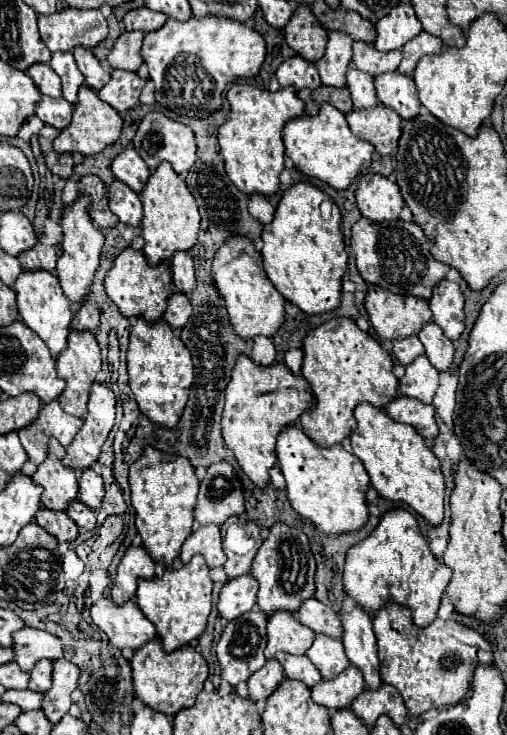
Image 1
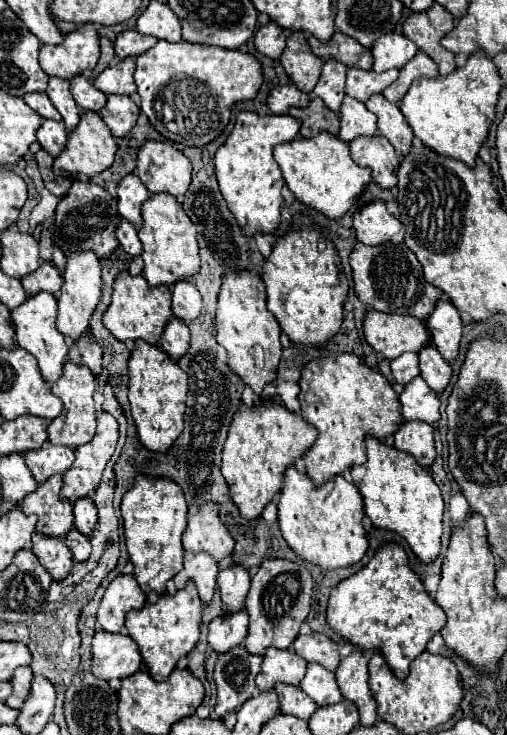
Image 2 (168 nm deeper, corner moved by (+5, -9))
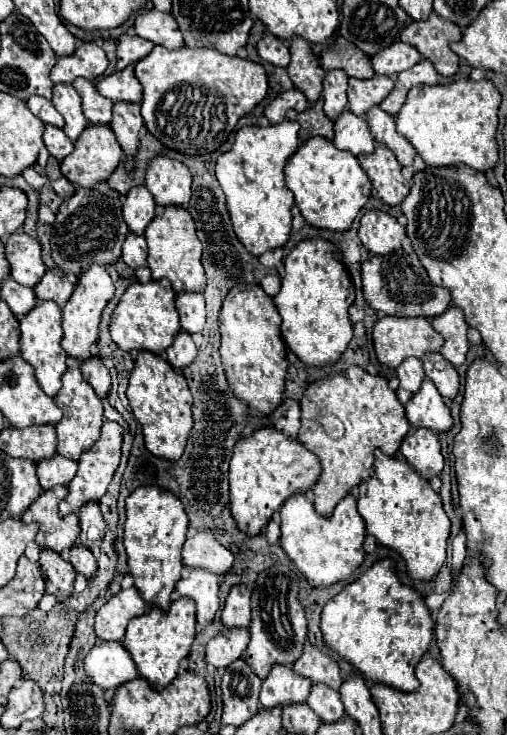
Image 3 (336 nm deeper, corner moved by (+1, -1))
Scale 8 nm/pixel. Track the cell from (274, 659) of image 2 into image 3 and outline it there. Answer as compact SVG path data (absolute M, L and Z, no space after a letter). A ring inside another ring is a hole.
M273 664L261 688L261 704L265 708L285 706L289 702L305 702L309 696L311 680L297 674L293 666Z

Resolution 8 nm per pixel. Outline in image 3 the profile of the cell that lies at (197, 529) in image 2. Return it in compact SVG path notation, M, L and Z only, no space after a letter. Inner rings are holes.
M199 530L197 534L189 536L183 544L181 556L185 566L205 566L215 574L225 574L233 564L233 554L217 540L213 530Z

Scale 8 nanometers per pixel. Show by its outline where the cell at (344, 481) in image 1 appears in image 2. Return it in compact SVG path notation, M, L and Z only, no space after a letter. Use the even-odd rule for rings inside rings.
M289 468L285 472L285 484L279 498L279 528L281 536L285 538L287 546L305 562L311 562L319 566L321 570L335 570L335 568L347 568L357 564L365 550L367 550L367 536L363 528L363 498L355 484L349 484L343 476L331 478L323 486L315 486L309 476L299 472L297 468Z

